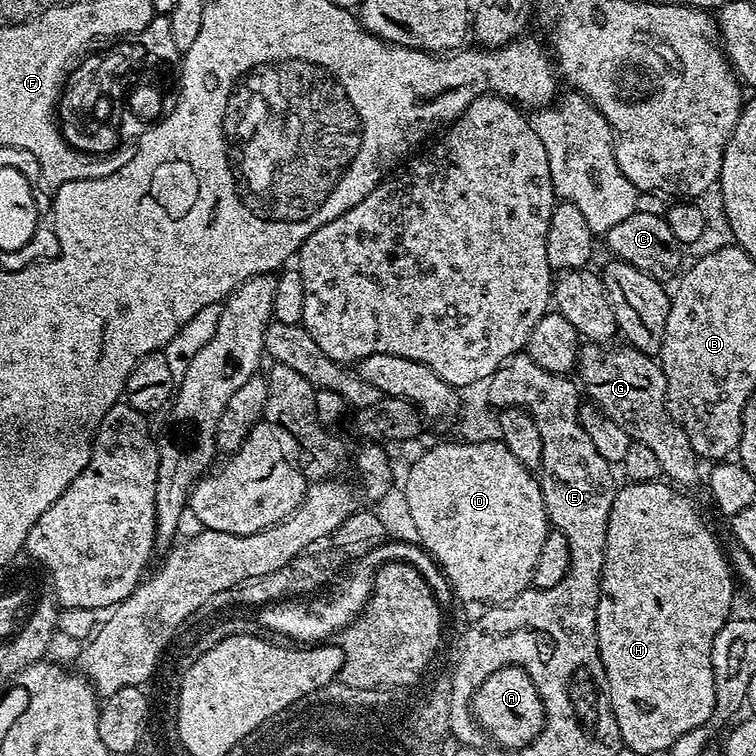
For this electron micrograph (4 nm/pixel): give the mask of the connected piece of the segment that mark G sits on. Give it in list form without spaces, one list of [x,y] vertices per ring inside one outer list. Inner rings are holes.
[[[588,342],[579,349],[578,380],[587,399],[598,405],[610,422],[618,422],[633,441],[650,446],[657,455],[661,473],[671,483],[682,488],[696,485],[702,478],[702,464],[686,432],[668,412],[664,371],[653,357],[637,348],[612,347]]]

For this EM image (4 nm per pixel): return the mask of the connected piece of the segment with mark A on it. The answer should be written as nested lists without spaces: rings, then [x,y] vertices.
[[[503,667],[483,680],[475,692],[470,710],[475,723],[492,733],[499,747],[521,748],[530,745],[544,729],[545,708],[533,680],[522,667]]]

